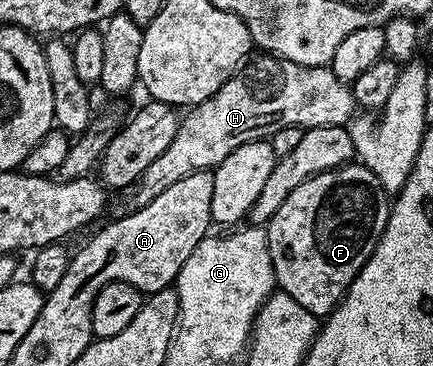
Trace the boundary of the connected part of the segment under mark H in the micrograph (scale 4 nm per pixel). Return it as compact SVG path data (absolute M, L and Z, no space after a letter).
M257 53L248 60L231 78L222 85L207 101L199 101L194 107L188 108L181 115L181 124L171 140L171 145L143 169L143 173L129 187L120 188L117 199L118 216L130 215L143 205L151 205L159 193L164 193L175 181L183 181L196 171L207 171L219 166L223 157L228 157L232 151L239 149L239 145L250 143L256 139L273 136L281 127L322 127L323 125L346 126L354 118L355 104L353 89L350 84L335 77L332 66L304 67L290 59L280 59L278 55Z

